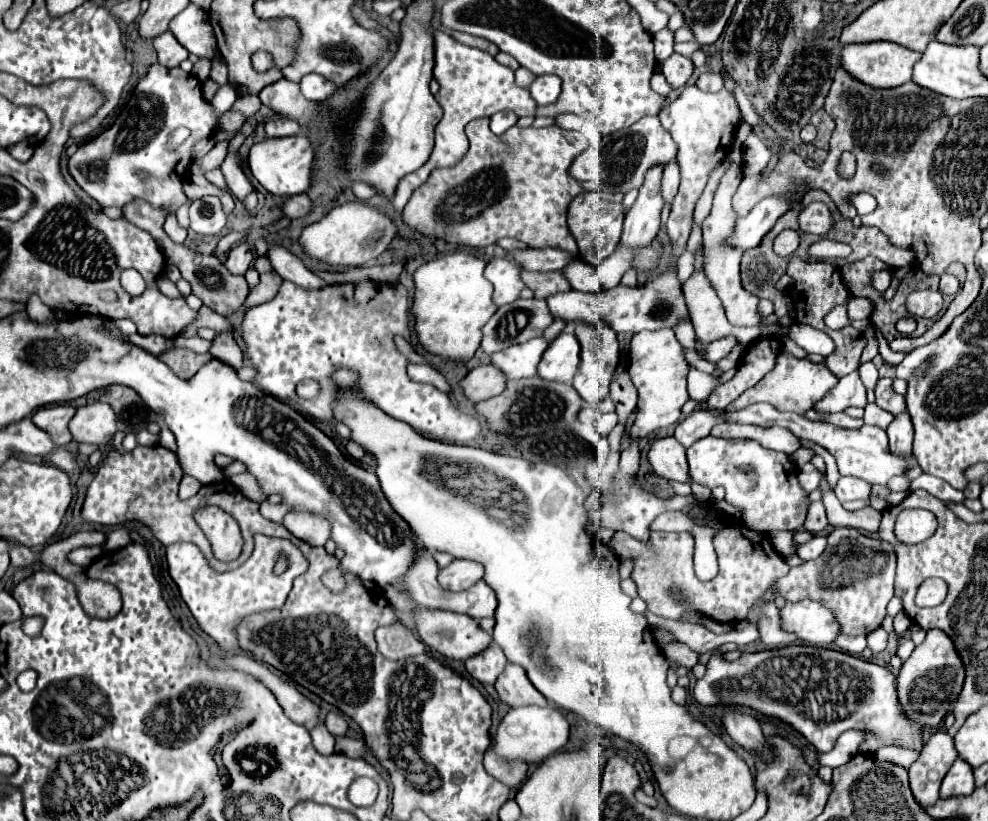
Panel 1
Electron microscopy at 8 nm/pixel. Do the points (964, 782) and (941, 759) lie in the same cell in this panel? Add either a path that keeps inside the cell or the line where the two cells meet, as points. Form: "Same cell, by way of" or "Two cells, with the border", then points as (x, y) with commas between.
Two cells, with the border (939, 798), (942, 781), (950, 767), (954, 764), (954, 761), (958, 758)

